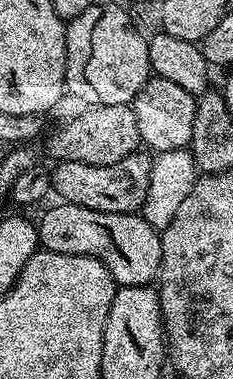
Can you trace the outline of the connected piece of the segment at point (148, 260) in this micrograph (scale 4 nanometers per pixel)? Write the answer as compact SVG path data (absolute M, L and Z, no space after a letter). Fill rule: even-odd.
M61 202L56 205L42 216L41 222L36 223L37 237L44 249L64 254L91 256L99 260L107 268L107 272L111 272L118 287L148 286L158 277L161 269L161 236L156 228L147 224L147 220L141 217L140 213L95 212L91 208L83 208L79 204L70 202Z

